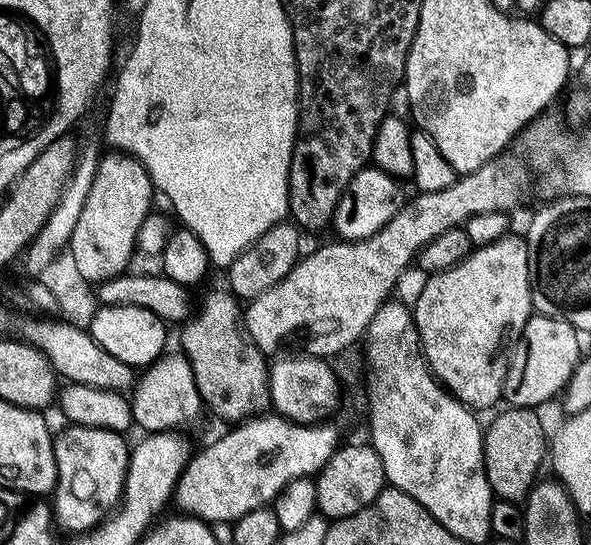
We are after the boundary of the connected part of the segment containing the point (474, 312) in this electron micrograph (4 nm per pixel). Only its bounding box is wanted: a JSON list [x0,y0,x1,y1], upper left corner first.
[412,233,534,409]

